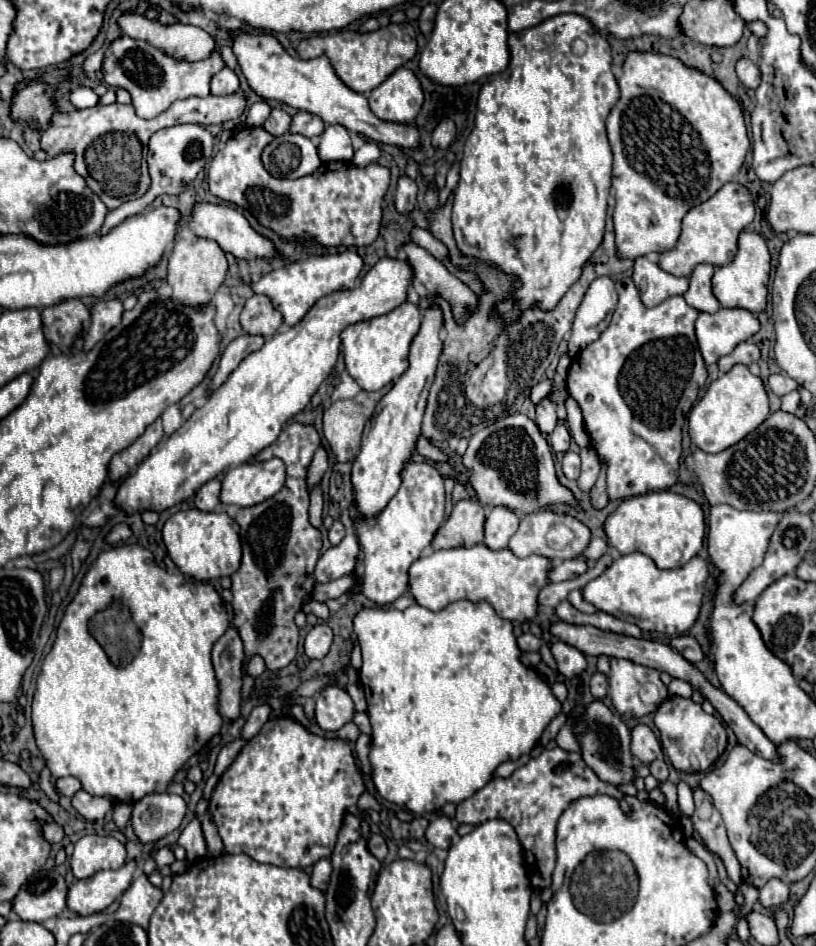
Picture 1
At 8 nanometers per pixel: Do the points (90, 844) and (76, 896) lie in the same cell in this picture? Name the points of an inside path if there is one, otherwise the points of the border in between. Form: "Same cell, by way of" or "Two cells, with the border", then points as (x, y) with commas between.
Two cells, with the border (73, 879), (88, 879), (89, 877), (95, 875), (95, 873), (98, 873), (102, 870), (117, 870), (120, 869), (126, 862)

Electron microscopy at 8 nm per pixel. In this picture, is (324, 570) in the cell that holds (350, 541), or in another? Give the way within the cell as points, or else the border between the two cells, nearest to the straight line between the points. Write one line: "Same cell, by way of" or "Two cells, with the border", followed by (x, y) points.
Same cell, by way of (337, 558)

